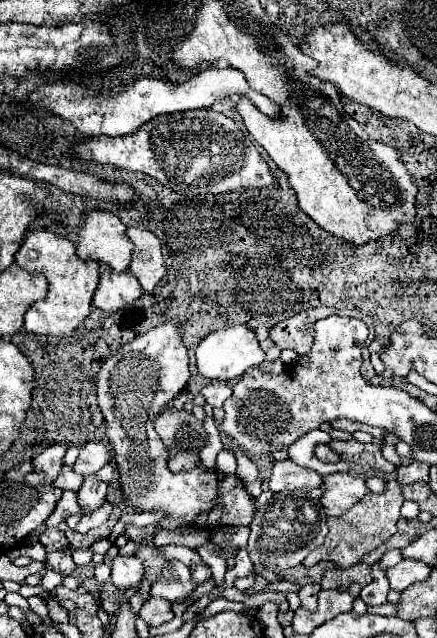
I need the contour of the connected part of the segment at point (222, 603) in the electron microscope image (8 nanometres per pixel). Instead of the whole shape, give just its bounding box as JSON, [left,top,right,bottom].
[201,597,256,618]

